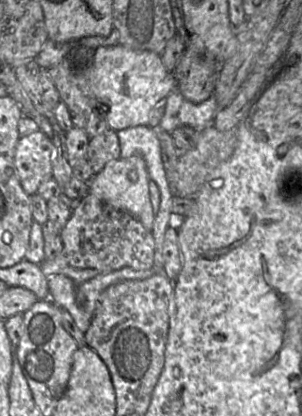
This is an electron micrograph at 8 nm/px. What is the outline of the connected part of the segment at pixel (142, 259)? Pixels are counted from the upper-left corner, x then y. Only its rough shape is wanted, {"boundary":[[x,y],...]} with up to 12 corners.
{"boundary":[[92,194],[73,206],[46,276],[83,283],[154,269],[152,231]]}

